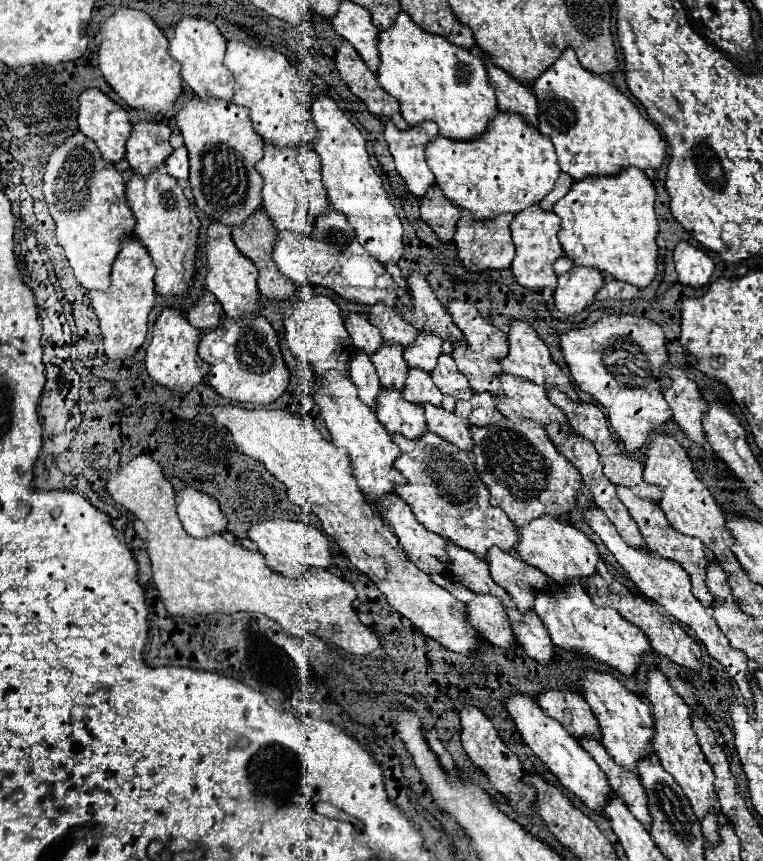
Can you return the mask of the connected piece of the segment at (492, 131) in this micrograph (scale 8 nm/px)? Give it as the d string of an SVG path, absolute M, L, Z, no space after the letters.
M498 112L486 126L486 130L472 138L472 140L452 140L446 136L436 136L426 144L426 160L430 170L436 176L436 184L446 194L448 200L458 204L460 208L466 208L474 214L474 218L494 218L504 212L520 212L532 204L538 204L554 186L560 166L556 162L554 144L550 136L542 136L538 128L526 124L524 116L518 116L514 112Z

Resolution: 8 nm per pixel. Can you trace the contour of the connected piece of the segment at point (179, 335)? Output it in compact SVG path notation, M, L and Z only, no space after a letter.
M164 308L160 312L160 316L154 322L152 328L152 342L146 348L146 370L148 374L162 386L168 386L172 390L178 392L188 392L190 388L198 386L204 376L206 376L206 368L210 368L210 364L206 364L200 356L198 356L198 338L200 338L200 330L194 328L180 310L176 308Z

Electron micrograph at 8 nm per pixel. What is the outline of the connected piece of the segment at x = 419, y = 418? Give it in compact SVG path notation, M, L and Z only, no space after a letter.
M396 388L380 390L376 398L376 416L388 432L400 432L406 438L418 438L426 432L424 406L408 402Z

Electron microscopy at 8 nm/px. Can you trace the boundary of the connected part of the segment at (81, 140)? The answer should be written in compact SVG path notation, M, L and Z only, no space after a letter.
M76 130L48 158L44 172L44 196L56 222L56 238L86 290L106 290L110 268L120 252L120 240L134 230L134 216L124 196L124 176L106 162L96 144Z

